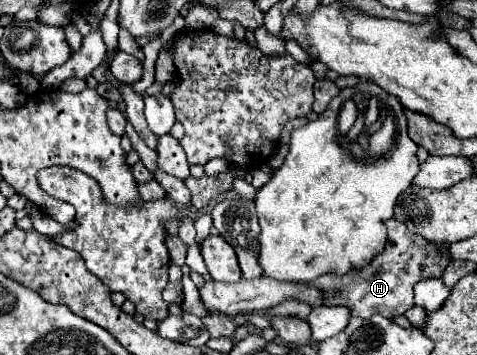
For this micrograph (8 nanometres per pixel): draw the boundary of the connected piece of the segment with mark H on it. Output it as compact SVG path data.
M389 219L387 223L389 239L387 249L371 259L371 263L359 271L349 271L343 277L323 275L313 281L313 287L319 287L325 297L325 305L345 305L353 309L355 317L371 317L373 313L379 313L383 317L397 317L403 315L409 307L413 307L413 285L419 279L441 275L447 267L447 259L439 255L439 249L435 249L435 243L429 243L421 239L419 235L407 231L403 223L397 219Z

